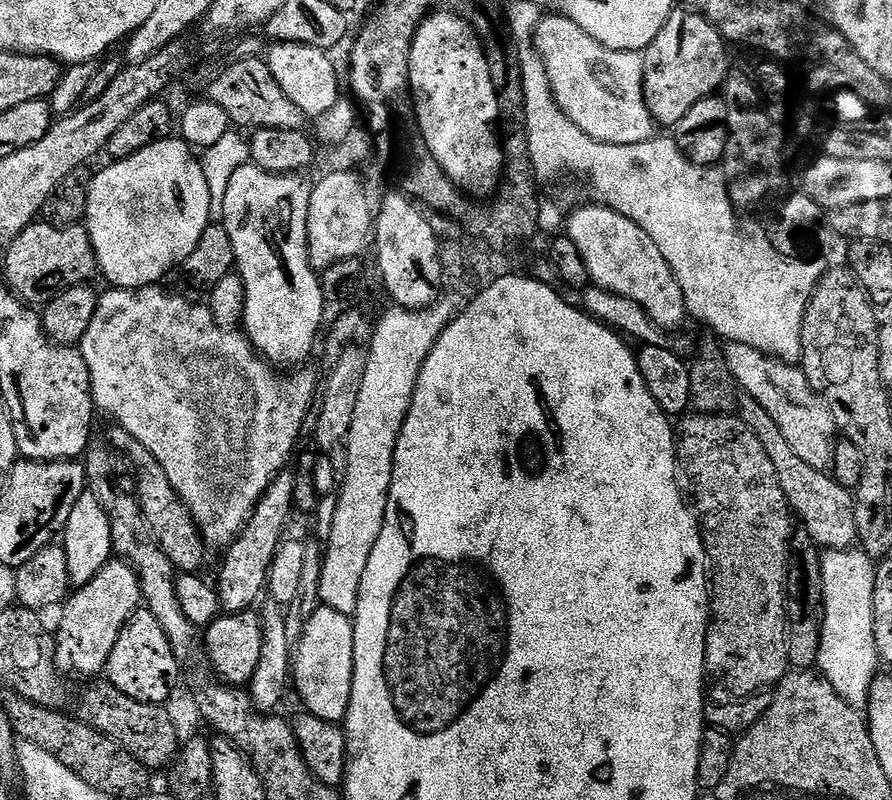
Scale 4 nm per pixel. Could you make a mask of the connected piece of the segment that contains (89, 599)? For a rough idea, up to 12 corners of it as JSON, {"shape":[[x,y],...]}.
{"shape":[[109,560],[69,595],[56,662],[80,676],[108,667],[141,607],[140,576]]}

